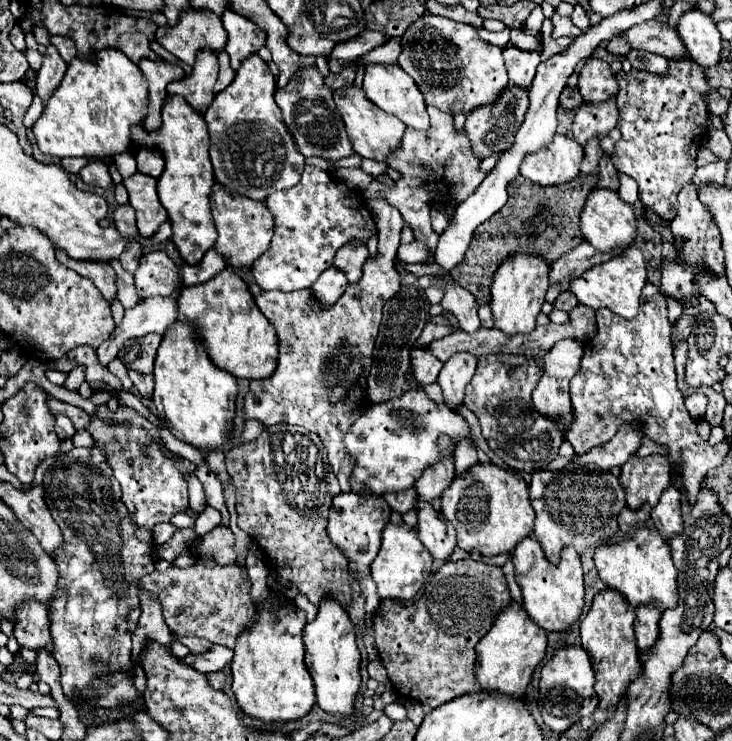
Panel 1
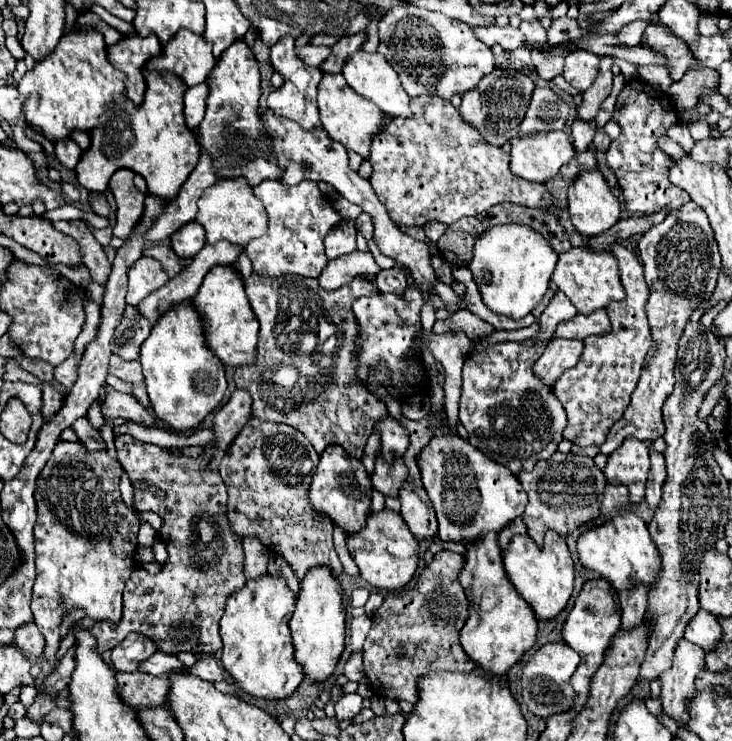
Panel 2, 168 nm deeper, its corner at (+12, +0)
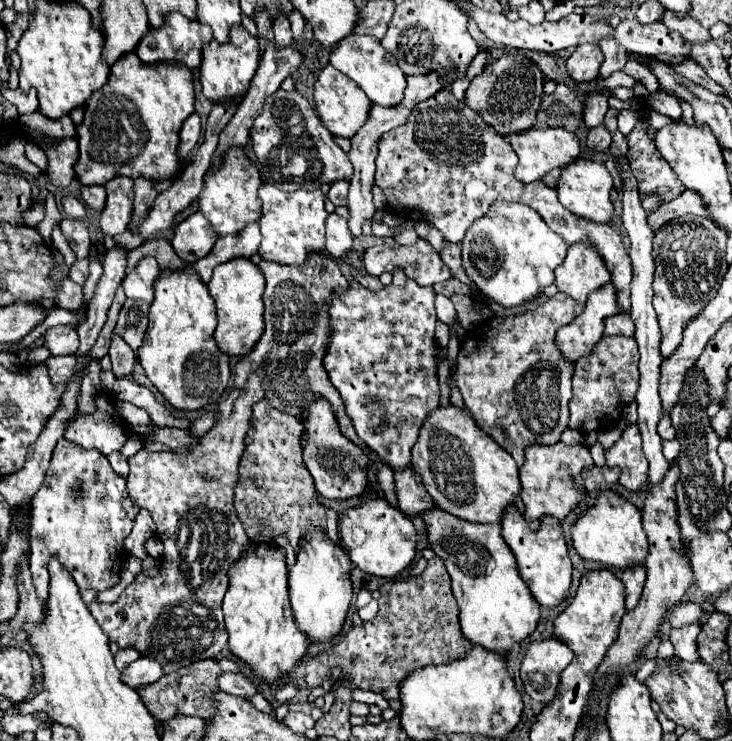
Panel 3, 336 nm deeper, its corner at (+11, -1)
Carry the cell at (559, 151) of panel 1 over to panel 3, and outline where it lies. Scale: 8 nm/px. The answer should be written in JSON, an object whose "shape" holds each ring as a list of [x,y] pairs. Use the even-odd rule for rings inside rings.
{"shape":[[[533,126],[525,132],[515,132],[507,136],[509,144],[513,146],[513,150],[519,156],[519,164],[515,170],[515,176],[521,182],[535,182],[541,180],[547,172],[551,172],[553,168],[561,168],[565,164],[569,164],[571,160],[575,160],[581,152],[579,148],[579,140],[575,134],[567,132],[565,128],[551,128],[551,126]]]}

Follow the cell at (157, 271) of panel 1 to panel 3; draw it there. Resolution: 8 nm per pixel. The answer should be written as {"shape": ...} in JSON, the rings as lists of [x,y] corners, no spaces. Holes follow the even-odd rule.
{"shape":[[[153,256],[141,258],[137,266],[131,272],[127,272],[127,276],[123,278],[123,290],[127,298],[139,298],[151,304],[153,302],[153,284],[159,272],[161,268]]]}

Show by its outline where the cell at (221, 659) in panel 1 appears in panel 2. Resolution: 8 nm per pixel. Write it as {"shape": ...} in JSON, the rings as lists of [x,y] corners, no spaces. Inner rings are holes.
{"shape":[[[154,653],[146,663],[142,663],[140,671],[146,671],[150,675],[162,675],[168,671],[178,671],[182,669],[184,663],[176,655],[166,655],[166,653]]]}

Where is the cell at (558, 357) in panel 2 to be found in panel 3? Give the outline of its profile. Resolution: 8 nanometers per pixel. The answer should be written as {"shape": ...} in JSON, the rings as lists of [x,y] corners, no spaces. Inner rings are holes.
{"shape":[[[613,282],[597,288],[597,292],[591,292],[585,304],[585,312],[571,324],[565,324],[557,330],[557,342],[565,358],[579,360],[587,356],[603,336],[605,318],[619,312],[621,308],[617,304],[617,288]]]}

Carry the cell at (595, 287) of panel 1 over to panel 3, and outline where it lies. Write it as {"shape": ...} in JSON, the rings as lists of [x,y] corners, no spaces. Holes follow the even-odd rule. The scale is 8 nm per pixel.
{"shape":[[[587,240],[569,246],[565,262],[555,270],[555,286],[559,292],[565,292],[581,304],[585,304],[589,292],[607,284],[609,280],[611,272],[607,270],[605,260]]]}

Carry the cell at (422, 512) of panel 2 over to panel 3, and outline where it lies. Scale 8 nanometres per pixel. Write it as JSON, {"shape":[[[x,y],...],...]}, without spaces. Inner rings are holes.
{"shape":[[[413,468],[395,472],[395,492],[399,510],[405,514],[423,514],[433,506],[431,496],[427,494],[421,478],[413,472]]]}

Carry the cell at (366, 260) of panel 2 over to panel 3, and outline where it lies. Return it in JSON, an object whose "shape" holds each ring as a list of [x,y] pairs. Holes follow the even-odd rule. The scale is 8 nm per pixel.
{"shape":[[[419,238],[413,246],[373,246],[365,252],[363,266],[373,276],[403,270],[407,278],[421,286],[433,286],[455,278],[451,268],[443,264],[439,252],[435,252],[425,238]]]}

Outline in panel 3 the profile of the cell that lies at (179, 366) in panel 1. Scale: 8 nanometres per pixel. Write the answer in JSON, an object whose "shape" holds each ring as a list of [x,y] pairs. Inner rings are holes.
{"shape":[[[185,264],[179,270],[161,270],[155,282],[155,298],[149,308],[149,328],[145,332],[143,346],[137,350],[139,362],[147,374],[147,378],[155,384],[155,388],[165,396],[165,400],[179,410],[199,410],[211,402],[217,402],[227,388],[229,382],[229,356],[221,352],[217,346],[213,332],[217,326],[215,300],[211,298],[205,284],[201,284],[201,276],[193,270],[191,264]]]}

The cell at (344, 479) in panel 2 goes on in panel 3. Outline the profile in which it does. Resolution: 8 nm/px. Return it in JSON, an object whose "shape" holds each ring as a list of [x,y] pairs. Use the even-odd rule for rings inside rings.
{"shape":[[[317,398],[309,408],[305,408],[301,422],[305,426],[305,436],[301,440],[303,462],[315,480],[317,492],[331,500],[349,500],[361,496],[367,488],[369,456],[365,456],[357,444],[341,434],[331,404],[325,398]]]}

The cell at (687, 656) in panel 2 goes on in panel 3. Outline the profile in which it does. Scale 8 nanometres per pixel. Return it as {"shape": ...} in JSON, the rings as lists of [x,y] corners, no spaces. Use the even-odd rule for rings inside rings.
{"shape":[[[687,624],[683,628],[673,628],[671,630],[671,642],[675,646],[675,656],[679,656],[681,660],[699,660],[697,658],[697,646],[695,646],[695,638],[701,632],[699,624]]]}

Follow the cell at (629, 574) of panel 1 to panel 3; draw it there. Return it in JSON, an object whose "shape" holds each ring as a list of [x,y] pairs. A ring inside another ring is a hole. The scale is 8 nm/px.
{"shape":[[[603,490],[595,498],[595,504],[585,510],[571,528],[571,540],[577,554],[585,560],[601,562],[607,568],[631,568],[645,562],[647,536],[641,526],[641,512],[629,500],[621,498],[613,490]]]}

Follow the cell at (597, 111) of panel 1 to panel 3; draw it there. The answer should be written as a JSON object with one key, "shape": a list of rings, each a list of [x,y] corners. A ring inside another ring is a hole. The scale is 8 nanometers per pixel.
{"shape":[[[603,38],[599,42],[599,46],[601,46],[603,54],[605,54],[605,60],[601,64],[601,76],[607,78],[613,72],[623,70],[623,66],[627,64],[627,50],[621,48],[621,44],[617,44],[615,40],[609,40],[609,38]]]}

